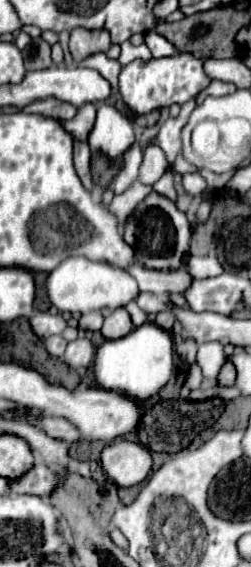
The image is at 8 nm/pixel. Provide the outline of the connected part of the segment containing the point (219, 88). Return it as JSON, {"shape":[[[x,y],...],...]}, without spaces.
{"shape":[[[211,81],[209,83],[209,87],[205,87],[199,95],[197,95],[196,103],[200,105],[205,99],[205,97],[209,97],[209,95],[213,95],[213,97],[221,97],[221,95],[229,95],[229,93],[233,93],[235,91],[235,85],[233,83],[227,83],[227,81]]]}

